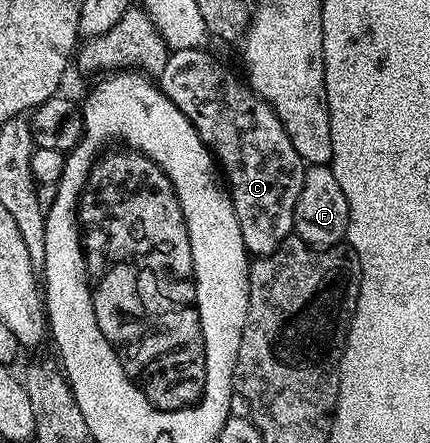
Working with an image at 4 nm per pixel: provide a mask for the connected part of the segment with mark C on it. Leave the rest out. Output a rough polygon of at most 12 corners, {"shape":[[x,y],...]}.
{"shape":[[200,49],[159,89],[227,183],[245,249],[294,233],[307,166],[275,111]]}

